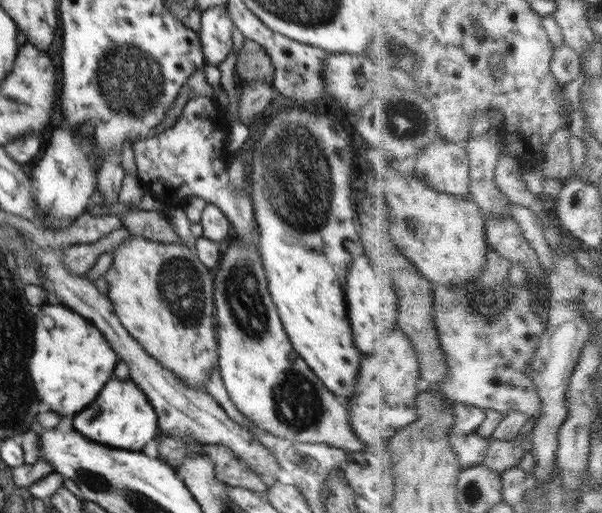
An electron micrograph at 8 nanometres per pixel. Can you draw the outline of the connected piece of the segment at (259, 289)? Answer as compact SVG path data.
M255 233L252 245L244 245L239 238L229 238L223 246L220 262L215 269L215 333L217 334L219 368L223 385L230 400L236 408L258 428L274 436L291 440L291 442L320 442L343 448L348 452L366 451L362 442L350 426L348 408L332 396L330 390L314 376L312 369L298 356L298 352L290 346L288 335L277 314L276 305L271 299L267 278L260 251L258 251L258 234Z

